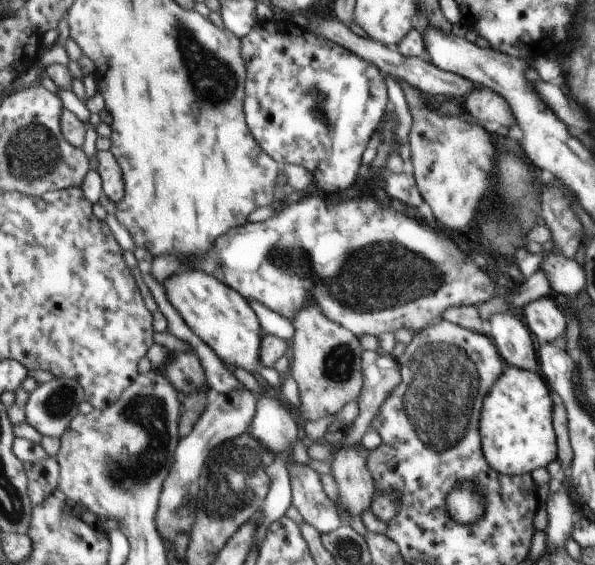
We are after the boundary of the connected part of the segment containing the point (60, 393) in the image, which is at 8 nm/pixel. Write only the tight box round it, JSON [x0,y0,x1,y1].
[25,377,86,438]

